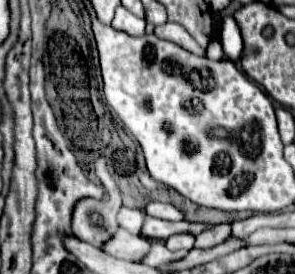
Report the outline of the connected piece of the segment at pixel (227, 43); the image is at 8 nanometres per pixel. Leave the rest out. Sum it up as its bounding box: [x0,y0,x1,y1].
[220,16,242,62]

